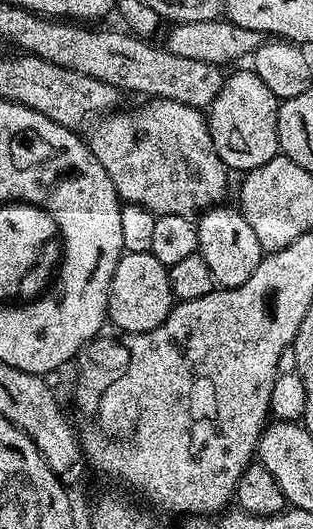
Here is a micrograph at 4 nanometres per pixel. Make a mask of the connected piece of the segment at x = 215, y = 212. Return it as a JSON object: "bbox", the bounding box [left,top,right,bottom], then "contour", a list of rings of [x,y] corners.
{"bbox":[196,204,263,290],"contour":[[[222,204],[206,210],[196,219],[197,249],[203,260],[207,260],[207,268],[211,268],[211,276],[218,287],[230,290],[247,280],[251,280],[251,272],[261,263],[263,251],[251,224],[247,224],[240,209]]]}

